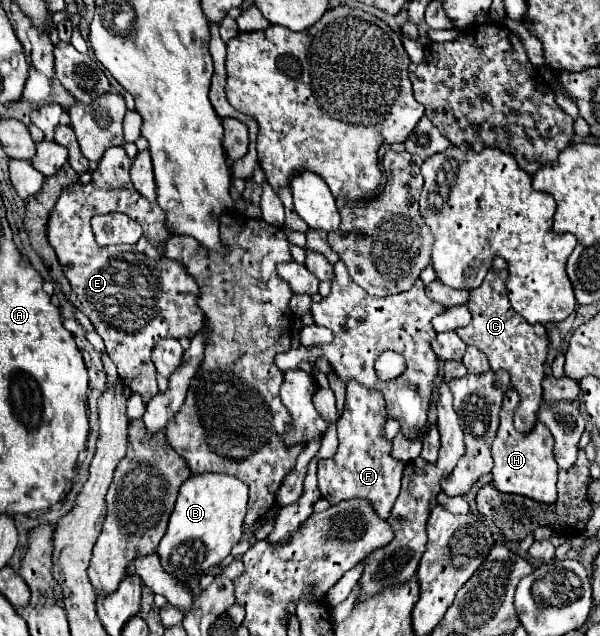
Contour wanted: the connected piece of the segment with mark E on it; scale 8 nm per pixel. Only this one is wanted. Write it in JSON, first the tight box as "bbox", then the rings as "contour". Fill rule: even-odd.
{"bbox":[47,146,205,402],"contour":[[[121,146],[107,148],[97,170],[93,172],[91,182],[75,184],[59,196],[49,216],[47,238],[57,252],[65,276],[71,282],[71,302],[91,320],[97,334],[103,338],[107,346],[107,354],[117,366],[121,380],[131,388],[133,394],[139,394],[143,402],[149,402],[159,392],[155,380],[155,366],[151,362],[151,350],[155,342],[159,338],[175,338],[175,340],[193,338],[205,326],[205,316],[197,304],[199,284],[187,274],[185,266],[179,260],[171,260],[165,256],[163,248],[169,238],[169,232],[163,226],[163,212],[159,204],[145,200],[133,188],[133,182],[129,178],[129,168],[131,168],[131,160]],[[109,212],[123,212],[129,218],[133,218],[137,224],[141,224],[143,236],[139,238],[139,242],[131,246],[105,246],[105,248],[97,246],[89,220],[95,214],[109,214]]]}

